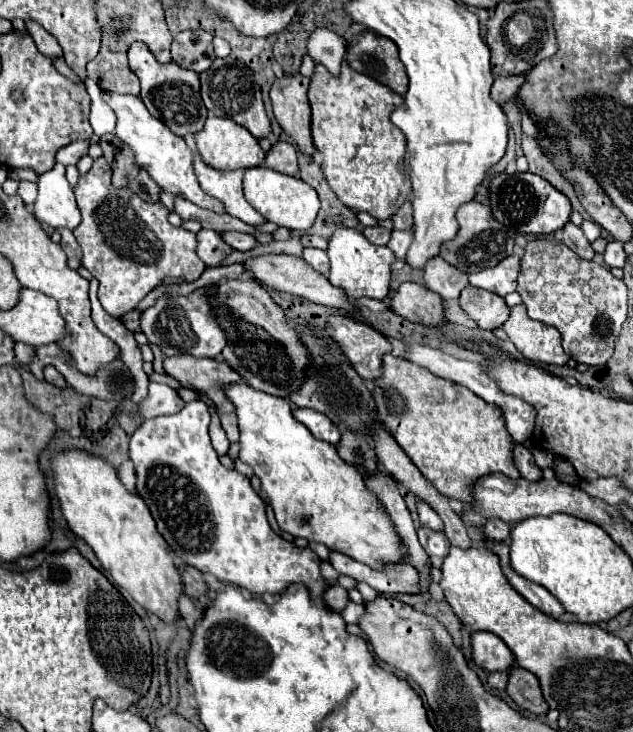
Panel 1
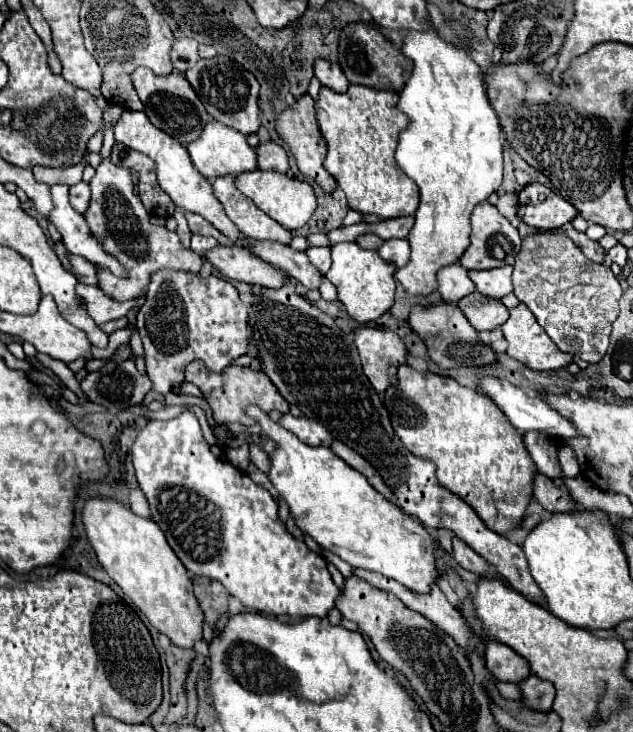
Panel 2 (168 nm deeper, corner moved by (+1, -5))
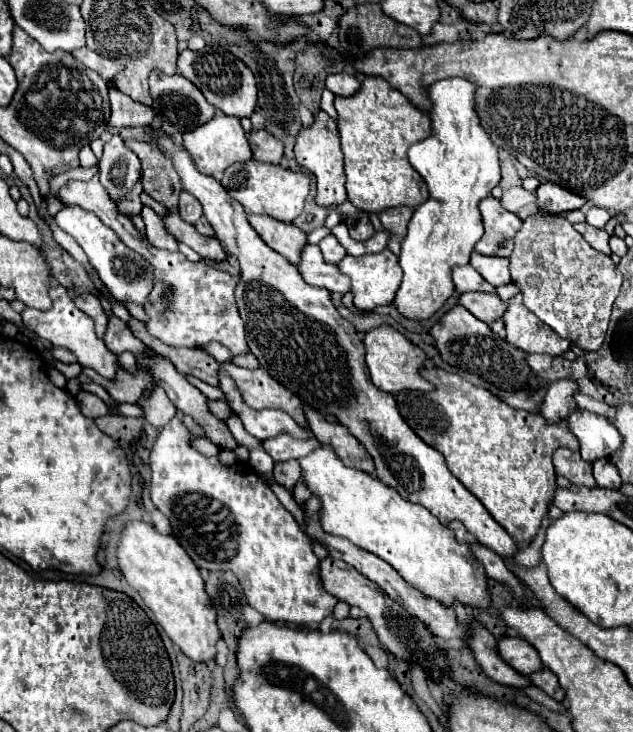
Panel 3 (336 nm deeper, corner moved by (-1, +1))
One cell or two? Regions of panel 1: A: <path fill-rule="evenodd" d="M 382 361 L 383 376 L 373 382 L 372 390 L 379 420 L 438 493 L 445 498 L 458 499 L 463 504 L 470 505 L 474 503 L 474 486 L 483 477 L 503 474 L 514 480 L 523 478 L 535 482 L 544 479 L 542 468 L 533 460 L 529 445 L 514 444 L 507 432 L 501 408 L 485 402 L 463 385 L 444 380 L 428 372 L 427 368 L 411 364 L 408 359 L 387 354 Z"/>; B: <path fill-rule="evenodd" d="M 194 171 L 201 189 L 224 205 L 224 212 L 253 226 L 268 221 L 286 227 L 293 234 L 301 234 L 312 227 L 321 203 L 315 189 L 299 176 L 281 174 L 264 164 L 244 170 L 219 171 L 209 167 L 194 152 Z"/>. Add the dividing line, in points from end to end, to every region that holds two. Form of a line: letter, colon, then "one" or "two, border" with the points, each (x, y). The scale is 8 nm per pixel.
A: two, border (514, 444), (512, 451), (514, 465), (521, 477)
B: two, border (244, 170), (241, 181), (244, 196), (267, 221)

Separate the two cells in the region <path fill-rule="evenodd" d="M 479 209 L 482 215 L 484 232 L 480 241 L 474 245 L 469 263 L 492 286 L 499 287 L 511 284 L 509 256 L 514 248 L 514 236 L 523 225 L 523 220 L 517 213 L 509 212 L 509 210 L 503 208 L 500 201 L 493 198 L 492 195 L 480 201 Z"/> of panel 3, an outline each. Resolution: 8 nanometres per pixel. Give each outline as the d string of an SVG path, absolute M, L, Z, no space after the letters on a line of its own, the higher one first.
M492 195L480 201L479 209L484 232L474 245L474 251L485 256L509 257L514 248L514 236L523 225L523 220L517 213L503 208Z
M472 251L470 265L492 286L511 284L509 257L485 256Z

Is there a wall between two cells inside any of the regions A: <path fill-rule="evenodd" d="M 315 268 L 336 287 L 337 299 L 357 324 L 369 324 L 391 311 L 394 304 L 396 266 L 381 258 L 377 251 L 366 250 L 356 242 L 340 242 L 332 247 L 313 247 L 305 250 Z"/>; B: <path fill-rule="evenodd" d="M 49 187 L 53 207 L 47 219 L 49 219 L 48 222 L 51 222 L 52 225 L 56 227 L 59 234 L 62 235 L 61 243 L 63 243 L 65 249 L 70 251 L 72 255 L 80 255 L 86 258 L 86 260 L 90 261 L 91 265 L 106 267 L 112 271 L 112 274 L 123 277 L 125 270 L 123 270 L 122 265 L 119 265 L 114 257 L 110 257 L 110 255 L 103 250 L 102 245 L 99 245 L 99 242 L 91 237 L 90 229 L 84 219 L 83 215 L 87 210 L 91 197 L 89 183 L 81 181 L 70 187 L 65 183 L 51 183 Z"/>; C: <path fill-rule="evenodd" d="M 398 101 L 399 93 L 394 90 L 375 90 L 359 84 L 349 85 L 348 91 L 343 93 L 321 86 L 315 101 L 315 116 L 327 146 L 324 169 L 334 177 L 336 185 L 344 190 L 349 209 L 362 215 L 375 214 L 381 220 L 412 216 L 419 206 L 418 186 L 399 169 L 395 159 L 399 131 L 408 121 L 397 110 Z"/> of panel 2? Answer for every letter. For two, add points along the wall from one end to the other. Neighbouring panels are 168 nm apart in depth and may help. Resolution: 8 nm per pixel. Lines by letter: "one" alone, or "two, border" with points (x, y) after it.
A: two, border (331, 247), (331, 264), (325, 274)
B: two, border (69, 187), (69, 203), (82, 215)
C: one

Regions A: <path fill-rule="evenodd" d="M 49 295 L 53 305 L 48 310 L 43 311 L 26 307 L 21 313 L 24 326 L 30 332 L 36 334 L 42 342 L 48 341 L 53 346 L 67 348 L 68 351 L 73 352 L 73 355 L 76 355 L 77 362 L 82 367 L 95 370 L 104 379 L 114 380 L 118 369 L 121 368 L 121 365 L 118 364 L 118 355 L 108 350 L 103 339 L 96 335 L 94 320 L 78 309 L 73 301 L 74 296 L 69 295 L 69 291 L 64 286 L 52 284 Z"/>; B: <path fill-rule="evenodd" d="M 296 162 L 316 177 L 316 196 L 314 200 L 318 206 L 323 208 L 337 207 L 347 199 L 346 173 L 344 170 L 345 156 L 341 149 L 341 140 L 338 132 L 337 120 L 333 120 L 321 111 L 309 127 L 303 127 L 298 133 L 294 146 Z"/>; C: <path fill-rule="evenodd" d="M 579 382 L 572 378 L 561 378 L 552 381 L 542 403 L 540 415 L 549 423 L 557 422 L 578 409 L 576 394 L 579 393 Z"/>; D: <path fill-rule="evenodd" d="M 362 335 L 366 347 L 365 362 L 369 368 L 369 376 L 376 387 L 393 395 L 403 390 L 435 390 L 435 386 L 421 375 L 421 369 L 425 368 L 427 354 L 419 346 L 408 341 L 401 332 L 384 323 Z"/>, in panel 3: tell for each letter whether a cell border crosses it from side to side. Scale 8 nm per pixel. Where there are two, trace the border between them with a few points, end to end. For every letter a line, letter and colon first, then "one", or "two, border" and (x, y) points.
A: one
B: one
C: one
D: one

